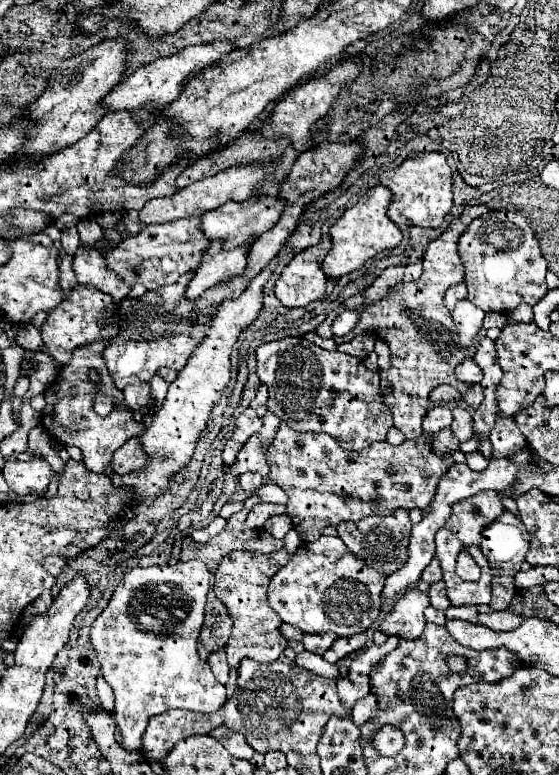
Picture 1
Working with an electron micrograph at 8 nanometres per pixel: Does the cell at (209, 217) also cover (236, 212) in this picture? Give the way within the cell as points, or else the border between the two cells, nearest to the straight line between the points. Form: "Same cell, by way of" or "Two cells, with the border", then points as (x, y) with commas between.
Same cell, by way of (228, 225)

